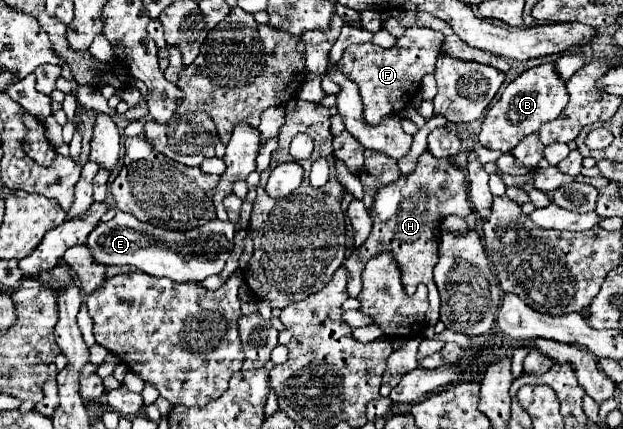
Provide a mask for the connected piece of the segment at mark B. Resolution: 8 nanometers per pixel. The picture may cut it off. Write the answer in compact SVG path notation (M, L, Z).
M544 63L538 67L532 67L518 75L504 91L498 103L486 113L482 131L478 135L480 145L486 149L498 149L502 153L512 151L520 139L528 137L530 133L536 133L542 123L548 123L564 111L568 103L568 91L564 79L556 73L552 63Z

